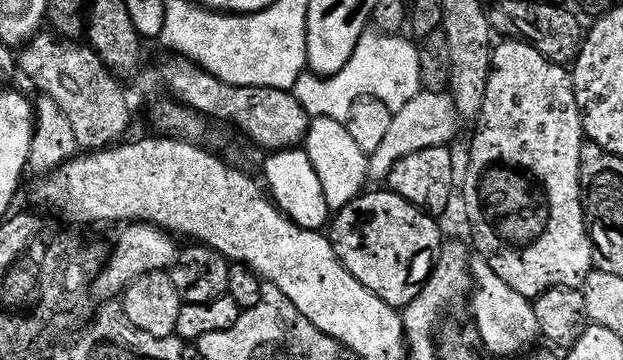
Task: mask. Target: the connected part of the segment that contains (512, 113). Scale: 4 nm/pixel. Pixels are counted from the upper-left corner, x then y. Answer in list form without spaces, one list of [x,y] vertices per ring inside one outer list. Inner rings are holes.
[[[507,38],[493,48],[488,89],[476,126],[478,132],[470,147],[470,164],[466,167],[466,184],[460,187],[460,199],[462,195],[466,202],[477,254],[504,285],[531,301],[554,288],[581,288],[595,270],[596,252],[582,209],[580,153],[584,132],[571,72],[563,64],[544,58],[531,43]]]

